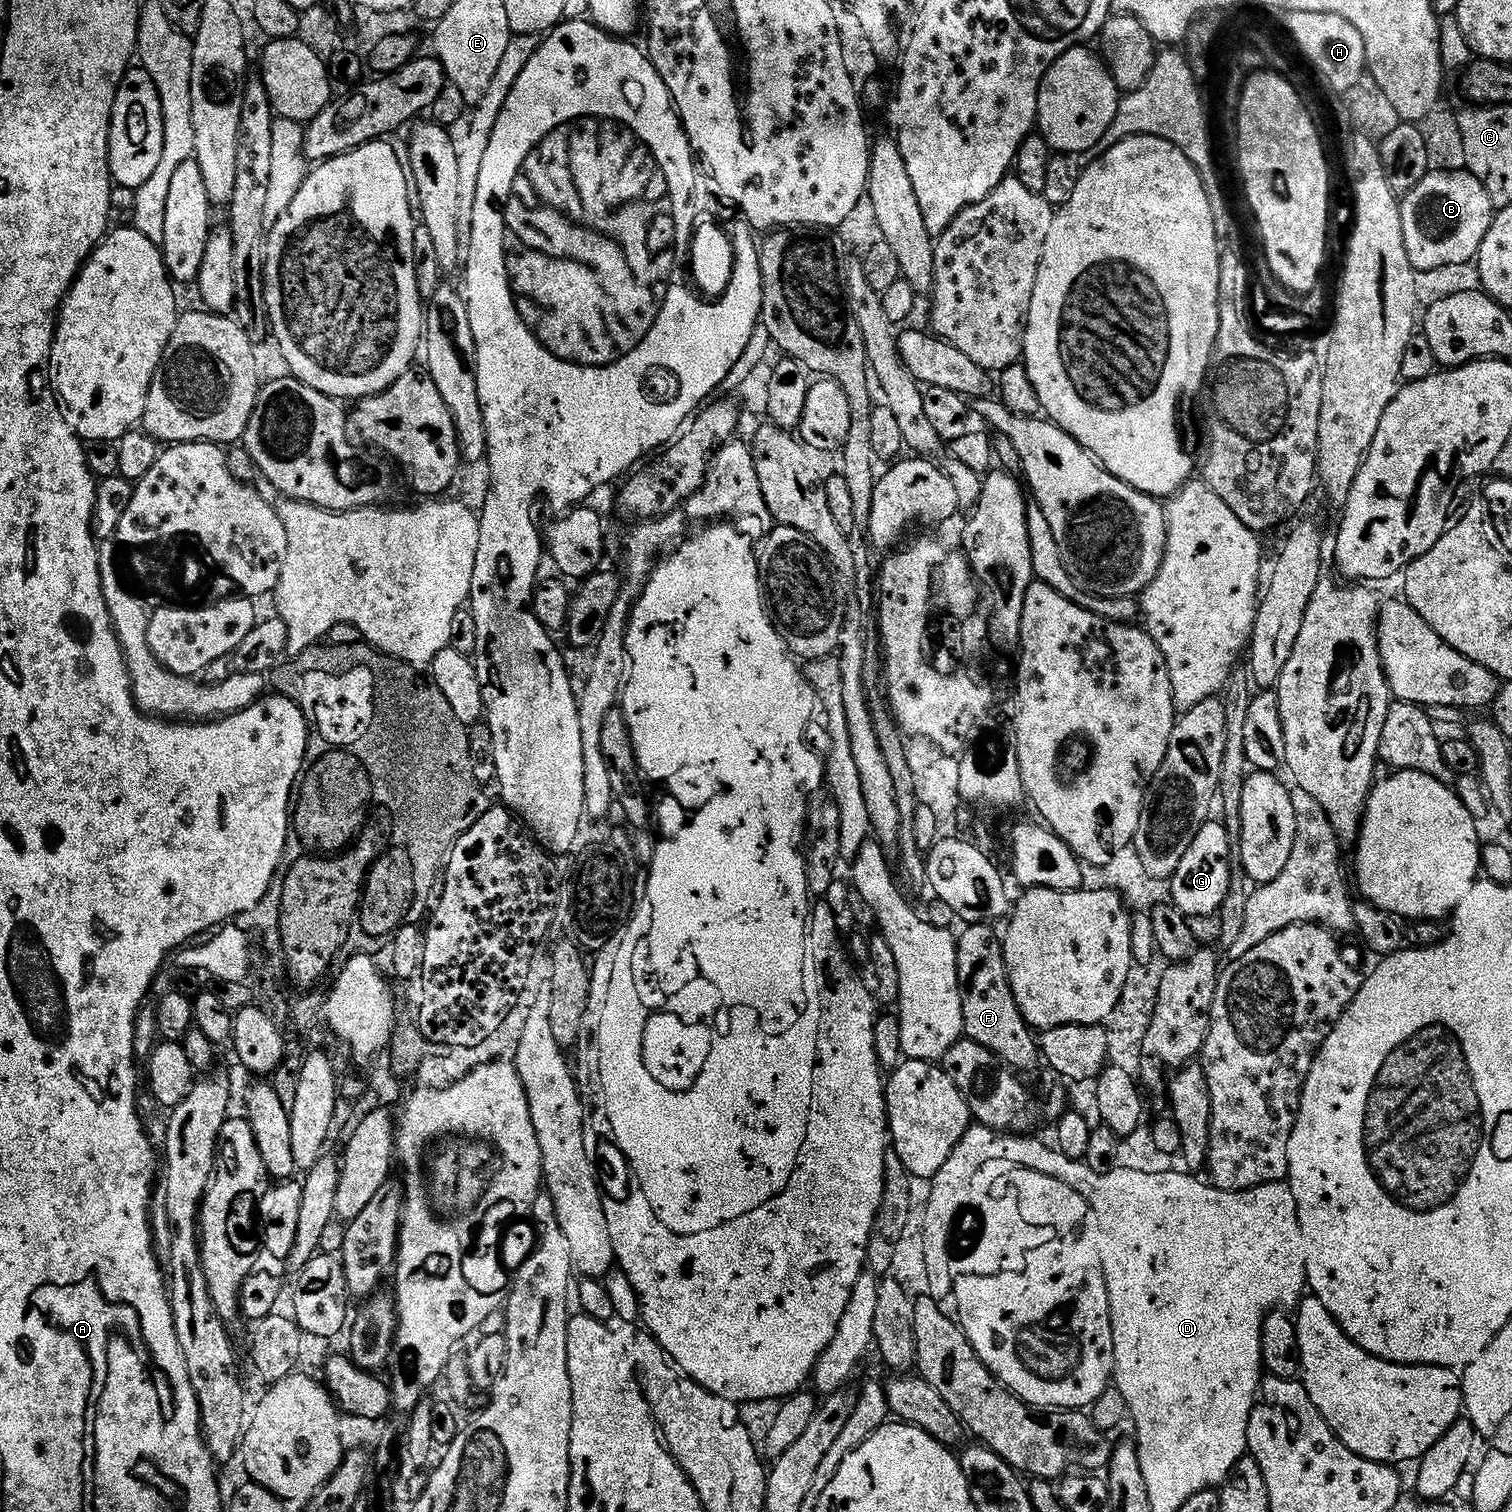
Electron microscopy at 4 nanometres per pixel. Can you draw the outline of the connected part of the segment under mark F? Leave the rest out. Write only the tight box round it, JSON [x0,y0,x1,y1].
[956,922,1042,1073]

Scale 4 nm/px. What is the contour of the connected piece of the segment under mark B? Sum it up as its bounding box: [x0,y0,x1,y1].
[1400,170,1494,273]

